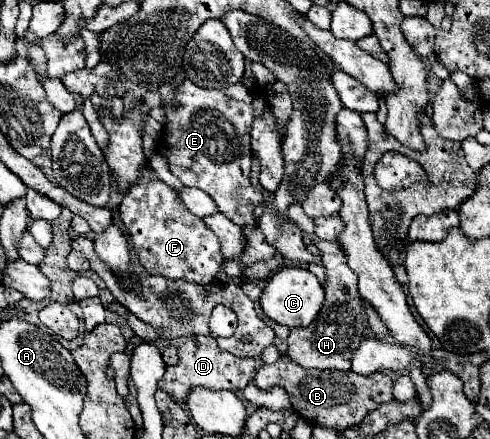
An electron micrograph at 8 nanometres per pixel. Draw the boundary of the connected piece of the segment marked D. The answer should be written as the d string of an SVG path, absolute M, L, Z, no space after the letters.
M191 335L181 347L179 347L179 363L169 365L165 369L163 379L159 381L159 389L167 391L171 399L177 401L179 407L187 405L187 395L195 387L205 387L205 389L229 389L229 391L241 391L245 385L253 381L257 369L255 359L241 359L233 357L227 351L221 351L215 343L213 337L205 335Z

